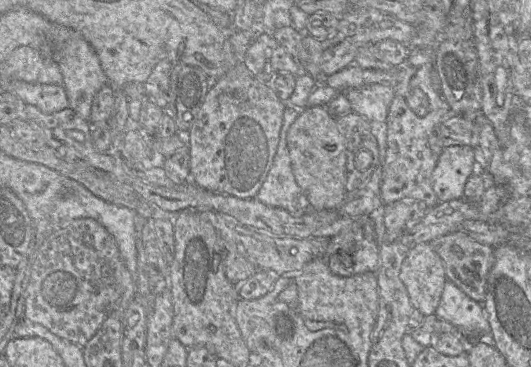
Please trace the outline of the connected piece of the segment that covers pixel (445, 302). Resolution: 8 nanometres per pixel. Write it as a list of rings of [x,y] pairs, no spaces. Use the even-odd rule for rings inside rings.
[[[446,281],[434,314],[461,330],[468,347],[478,343],[479,338],[491,343],[490,326],[482,304],[469,298],[451,281]]]

